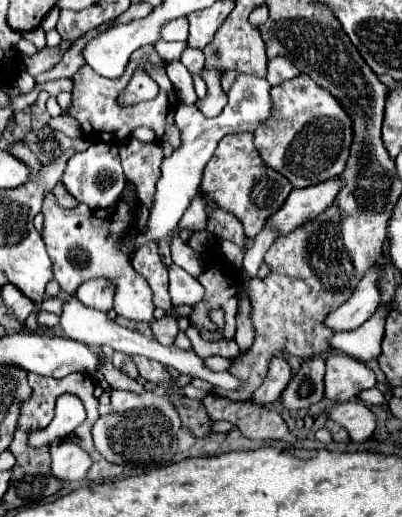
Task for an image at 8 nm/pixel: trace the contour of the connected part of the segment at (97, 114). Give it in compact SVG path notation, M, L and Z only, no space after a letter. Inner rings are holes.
M145 47L141 51L141 65L143 65L145 59L149 59L155 65L153 79L159 83L159 95L155 99L151 99L151 101L143 101L143 103L137 103L137 105L131 105L131 107L119 105L117 103L117 97L125 89L125 85L129 83L133 71L125 71L125 81L109 81L109 79L103 79L89 65L83 65L73 75L75 89L73 89L73 107L71 107L71 113L69 115L75 117L81 123L81 129L85 131L83 133L85 139L89 139L89 141L117 139L121 129L125 129L125 139L127 139L137 127L145 125L145 127L151 127L155 131L159 143L169 143L173 149L179 149L179 145L181 145L181 133L179 133L179 129L175 127L175 123L173 123L173 133L167 127L167 115L169 115L169 109L171 109L169 91L173 91L173 85L171 85L171 81L167 77L165 61L159 57L159 53L155 51L155 47Z

